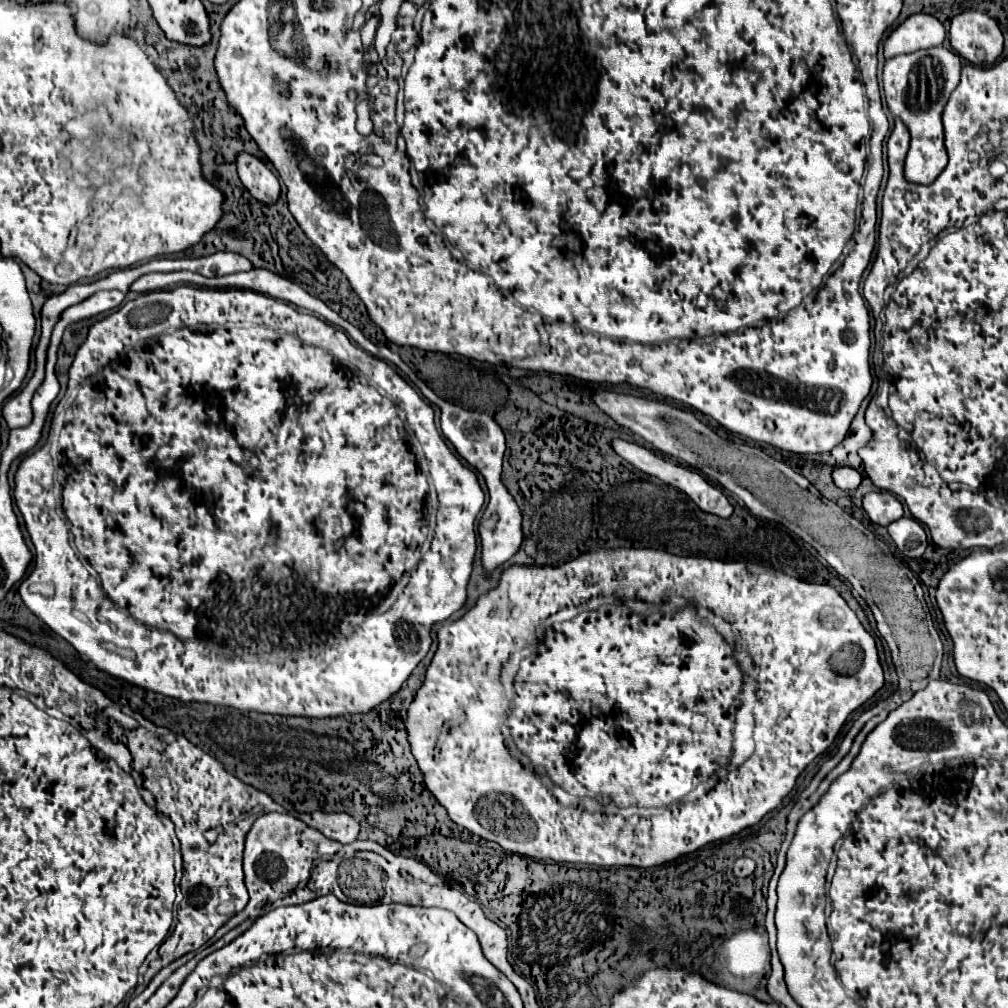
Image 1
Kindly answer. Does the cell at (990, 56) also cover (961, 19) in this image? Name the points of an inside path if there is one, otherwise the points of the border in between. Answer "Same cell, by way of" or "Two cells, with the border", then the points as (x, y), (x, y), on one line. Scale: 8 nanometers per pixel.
Same cell, by way of (990, 51)

